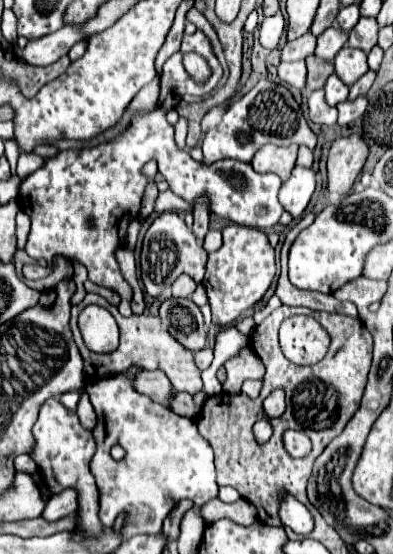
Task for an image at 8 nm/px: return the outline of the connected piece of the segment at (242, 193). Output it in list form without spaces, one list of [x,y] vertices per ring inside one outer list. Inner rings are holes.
[[[201,31],[183,37],[179,57],[185,53],[199,53],[201,57],[207,57],[211,77],[205,83],[195,83],[193,79],[187,79],[189,87],[161,87],[159,105],[151,113],[135,115],[131,127],[125,133],[121,133],[111,143],[103,143],[99,147],[83,151],[59,151],[55,157],[47,159],[41,169],[23,179],[17,197],[19,207],[31,217],[31,233],[25,245],[27,255],[31,259],[45,261],[51,261],[53,255],[81,261],[87,267],[89,279],[93,283],[119,291],[119,311],[123,315],[131,315],[131,287],[119,271],[115,249],[123,245],[127,225],[139,215],[139,211],[135,211],[135,183],[145,185],[141,167],[149,159],[157,161],[157,165],[161,167],[161,175],[165,177],[173,193],[177,193],[191,205],[197,197],[207,195],[211,213],[235,225],[267,229],[273,227],[283,215],[283,207],[277,199],[281,179],[275,173],[265,173],[261,183],[261,175],[249,163],[237,159],[221,159],[211,165],[199,165],[191,159],[187,151],[175,145],[173,125],[169,125],[165,119],[167,111],[177,107],[185,93],[211,93],[221,77],[221,65],[211,51],[209,39]],[[89,219],[93,219],[91,227]]]

